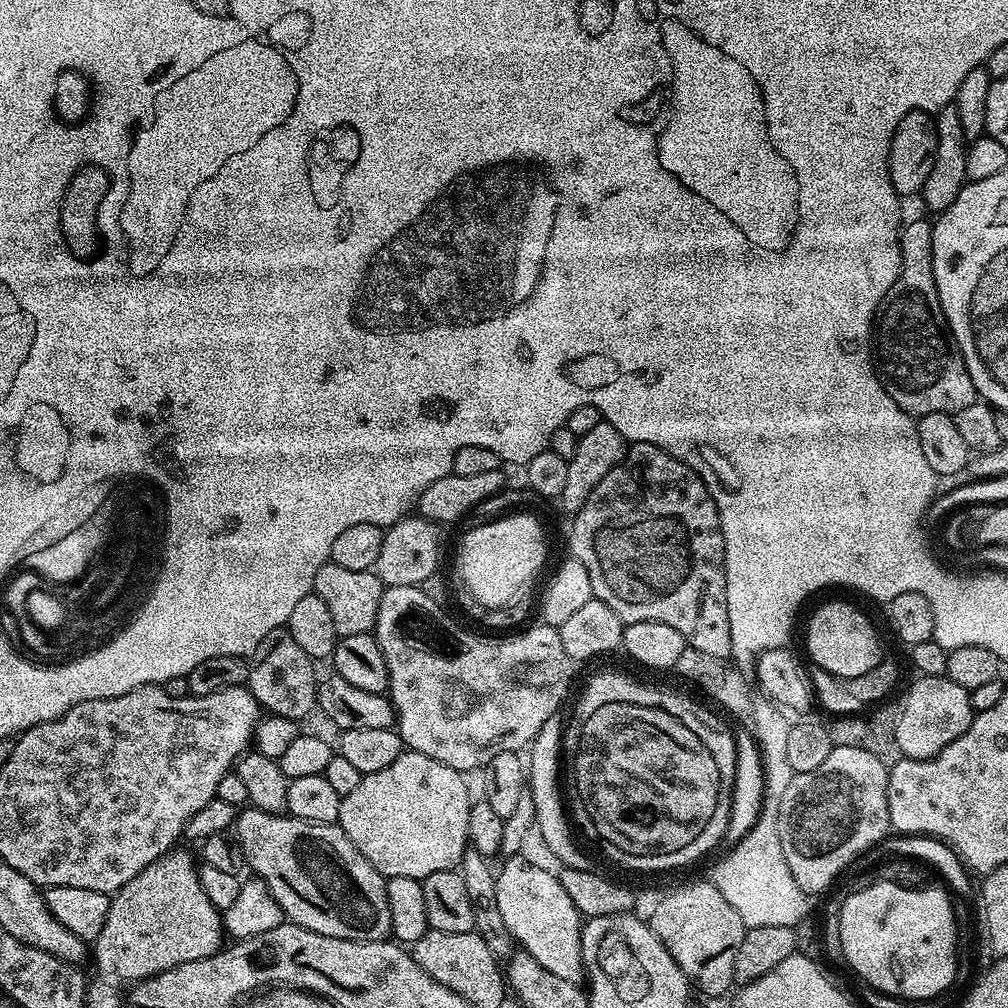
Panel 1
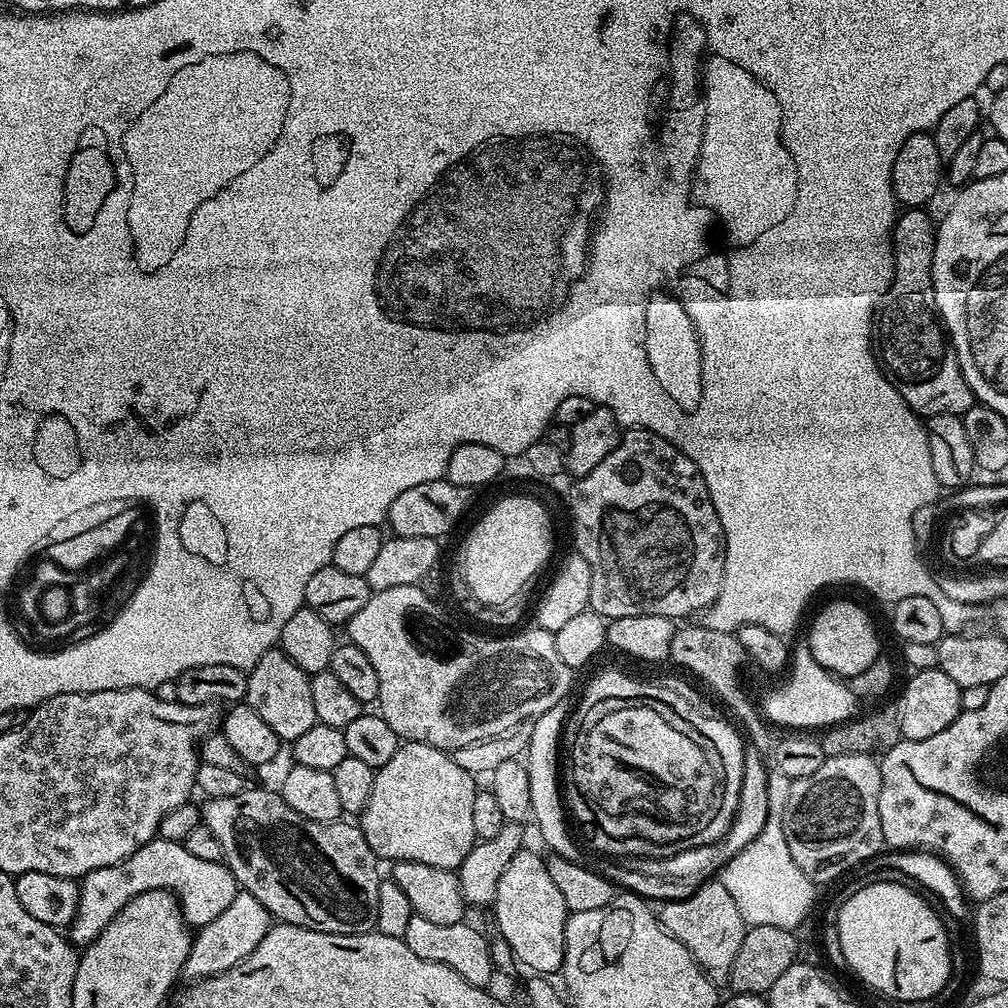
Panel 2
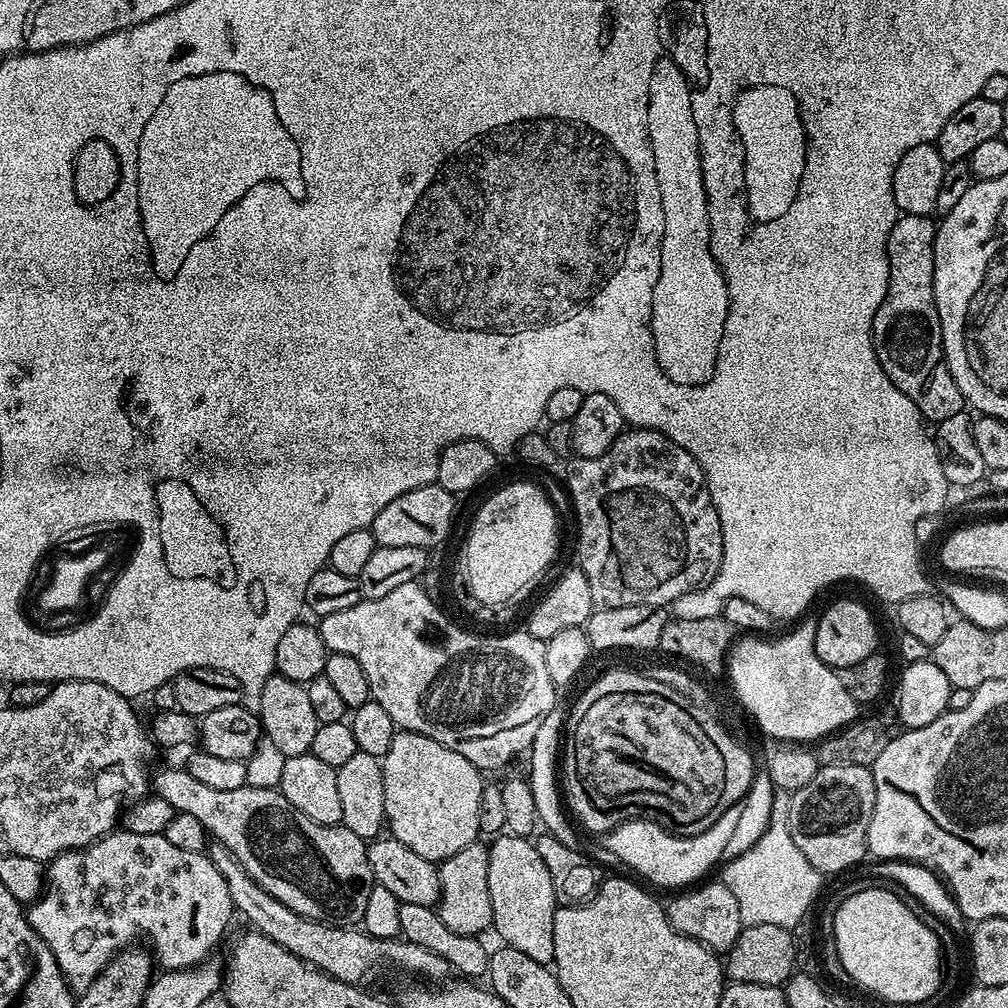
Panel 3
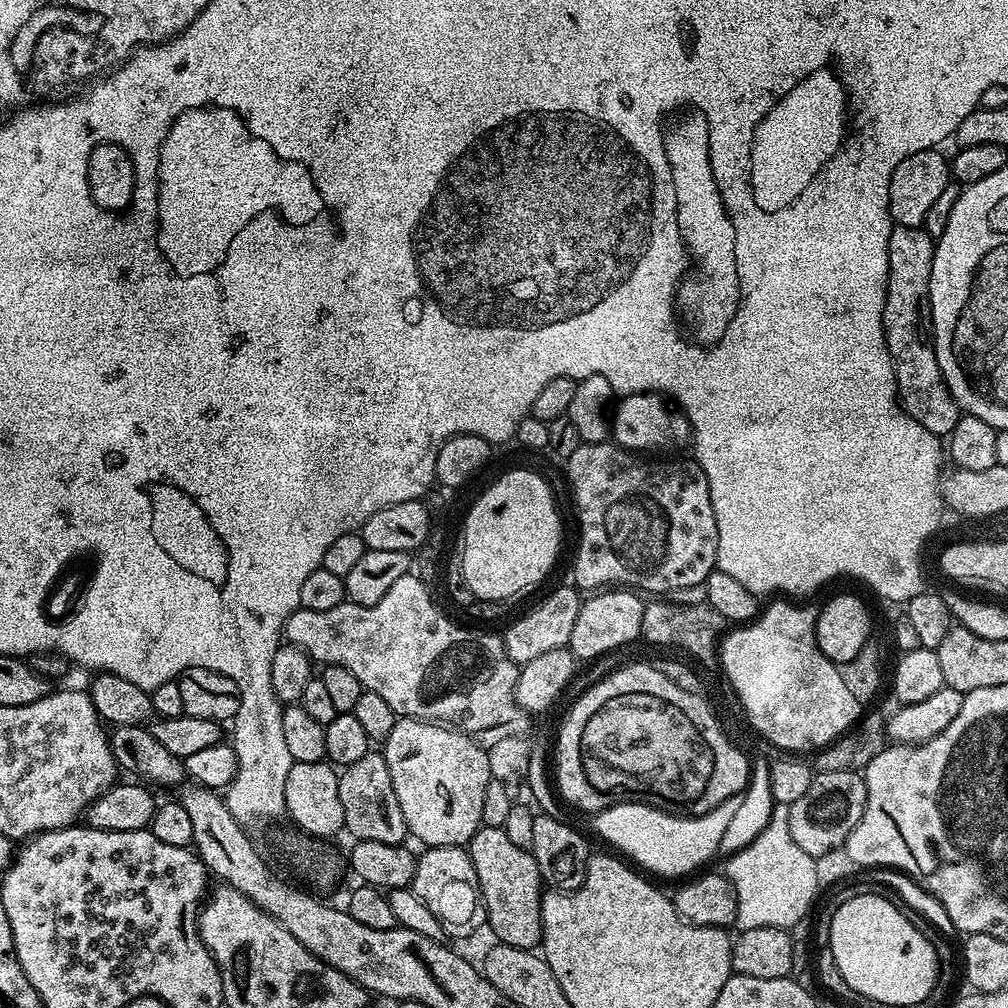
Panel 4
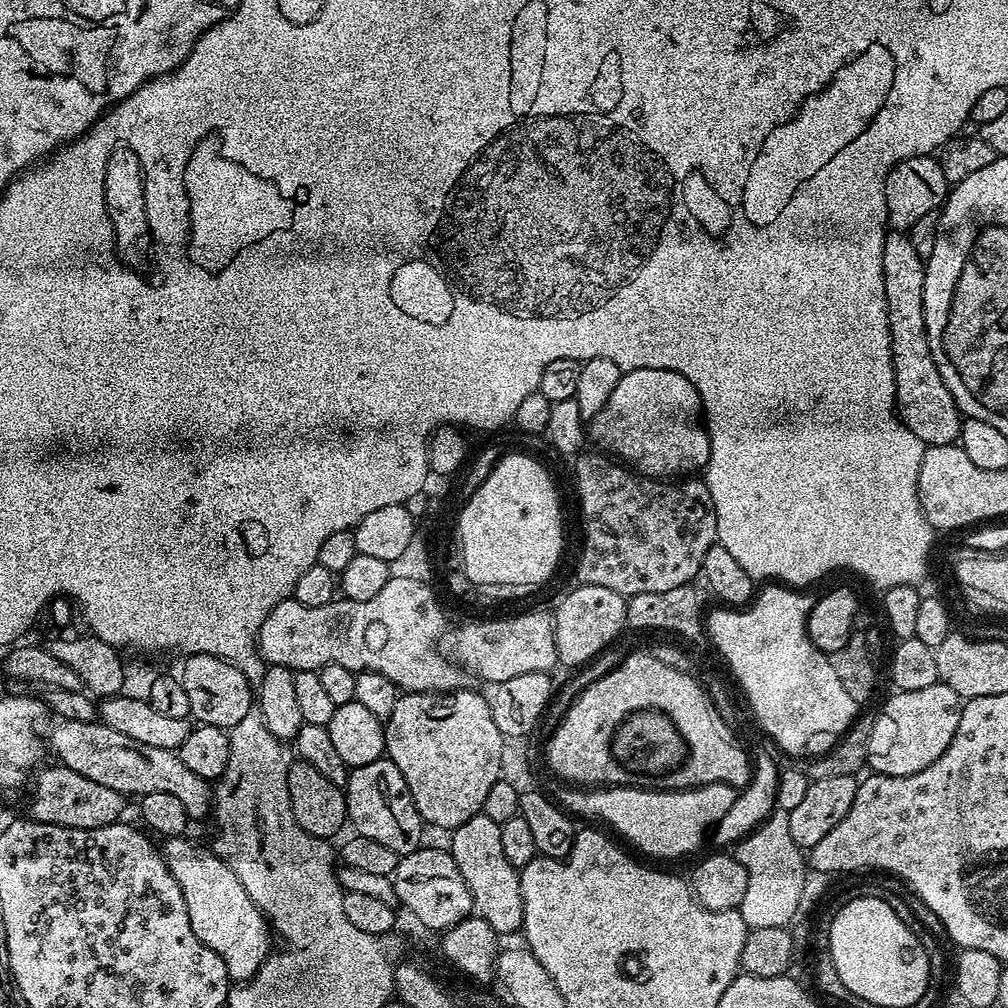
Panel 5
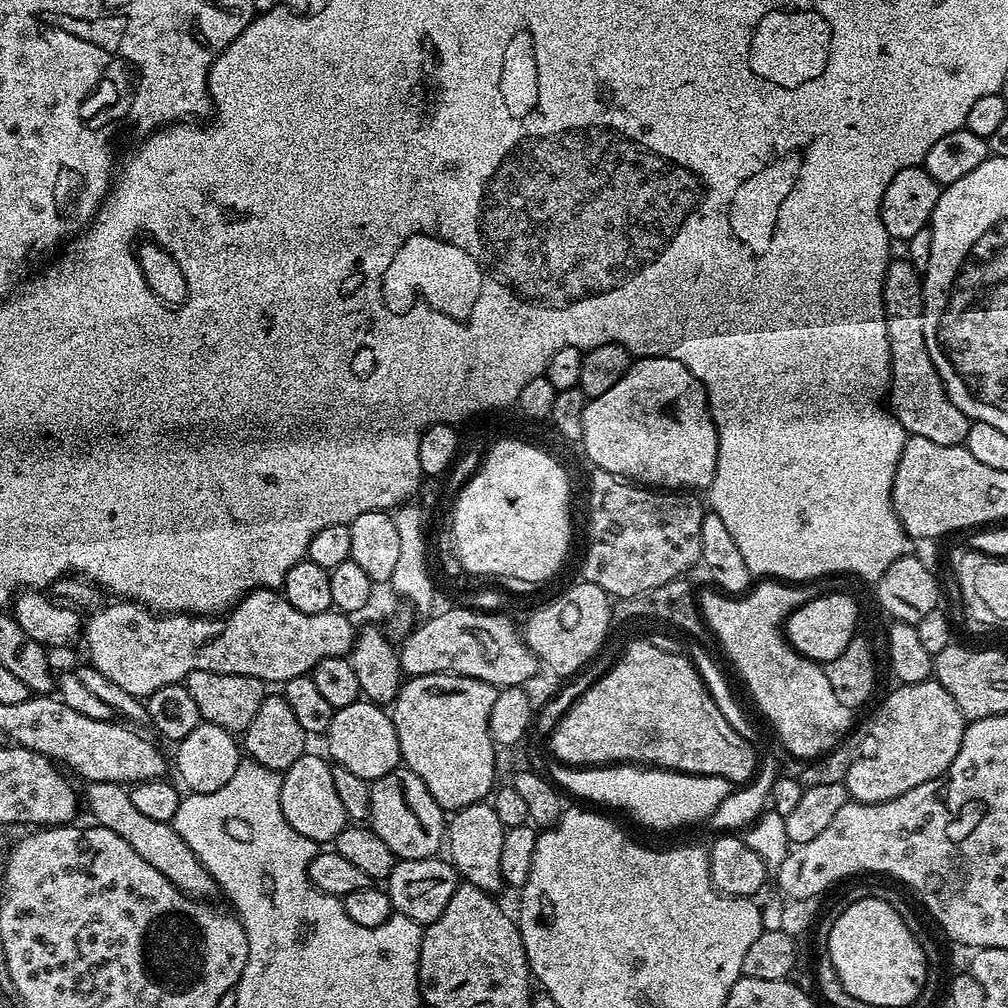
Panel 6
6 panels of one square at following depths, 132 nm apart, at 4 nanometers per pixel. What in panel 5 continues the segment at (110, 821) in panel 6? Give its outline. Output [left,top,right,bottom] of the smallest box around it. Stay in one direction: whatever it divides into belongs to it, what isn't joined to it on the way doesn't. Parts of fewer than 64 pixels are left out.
[162,835,274,982]

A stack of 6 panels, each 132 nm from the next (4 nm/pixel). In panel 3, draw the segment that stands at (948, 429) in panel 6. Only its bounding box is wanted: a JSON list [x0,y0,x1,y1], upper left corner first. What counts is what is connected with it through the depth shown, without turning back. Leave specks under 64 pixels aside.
[872,215,966,422]

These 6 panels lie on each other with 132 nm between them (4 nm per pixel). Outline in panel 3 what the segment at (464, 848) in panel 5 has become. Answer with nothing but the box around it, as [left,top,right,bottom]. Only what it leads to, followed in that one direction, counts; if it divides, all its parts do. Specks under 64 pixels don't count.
[488,834,558,965]

